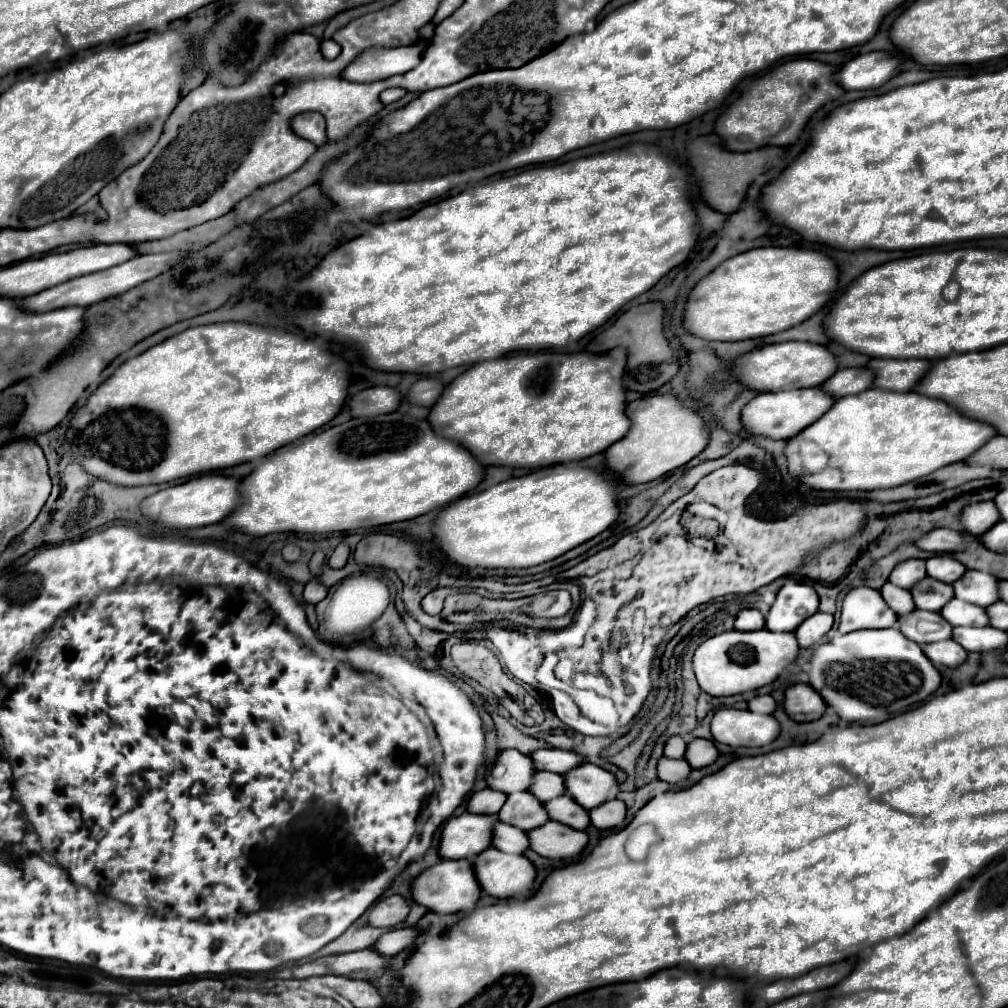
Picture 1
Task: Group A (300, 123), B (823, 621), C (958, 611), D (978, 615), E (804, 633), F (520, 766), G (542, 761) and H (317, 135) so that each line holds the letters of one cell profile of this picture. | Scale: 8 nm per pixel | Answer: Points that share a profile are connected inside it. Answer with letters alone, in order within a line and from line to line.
A H
B E
C D
F
G

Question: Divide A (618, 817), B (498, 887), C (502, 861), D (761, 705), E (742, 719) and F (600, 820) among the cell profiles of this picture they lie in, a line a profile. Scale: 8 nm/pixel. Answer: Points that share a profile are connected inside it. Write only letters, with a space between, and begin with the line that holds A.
A F
B C
D
E

